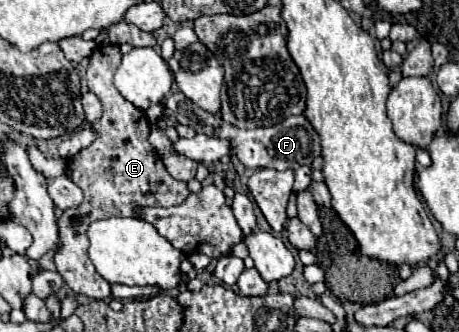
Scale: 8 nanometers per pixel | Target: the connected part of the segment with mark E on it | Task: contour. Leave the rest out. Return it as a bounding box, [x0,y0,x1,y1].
[53,45,191,299]

